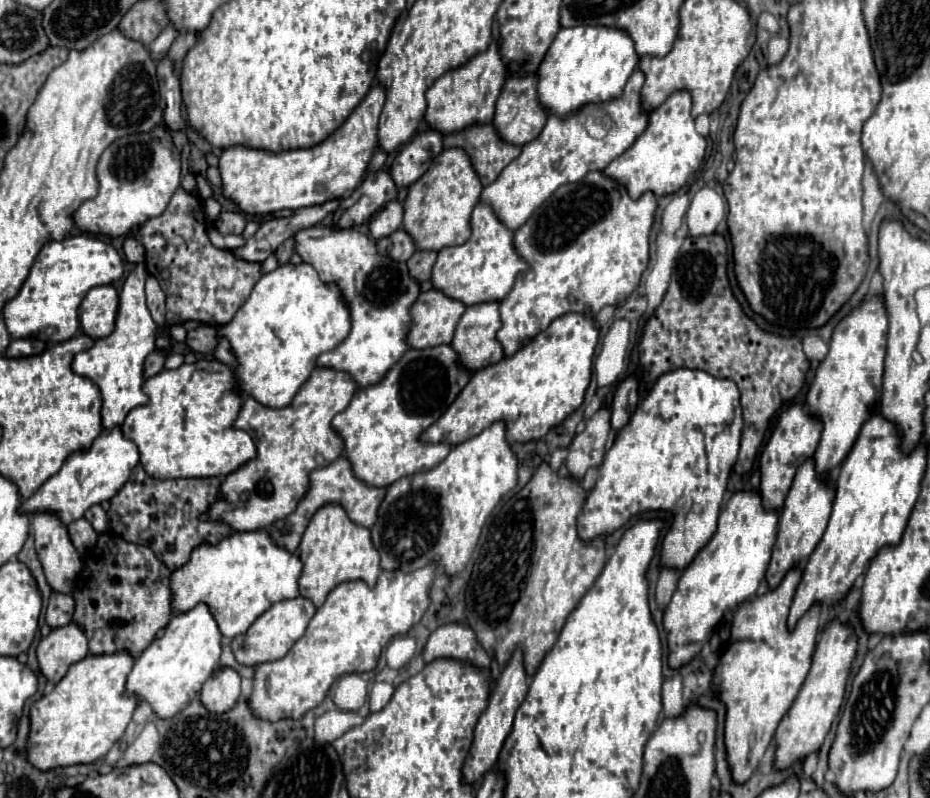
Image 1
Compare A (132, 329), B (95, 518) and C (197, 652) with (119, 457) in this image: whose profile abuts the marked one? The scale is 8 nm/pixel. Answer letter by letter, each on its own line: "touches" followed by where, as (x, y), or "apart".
A: touches (111, 428)
B: touches (90, 507)
C: apart

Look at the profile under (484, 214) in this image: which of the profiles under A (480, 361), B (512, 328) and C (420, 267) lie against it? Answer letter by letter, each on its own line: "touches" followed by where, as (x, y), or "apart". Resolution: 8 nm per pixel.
A: touches (482, 302)
B: touches (520, 271)
C: touches (432, 266)

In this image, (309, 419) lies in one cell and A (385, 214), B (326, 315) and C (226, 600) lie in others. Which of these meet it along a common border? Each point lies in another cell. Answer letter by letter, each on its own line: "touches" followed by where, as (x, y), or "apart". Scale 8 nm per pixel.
A: apart
B: touches (290, 401)
C: touches (248, 531)

